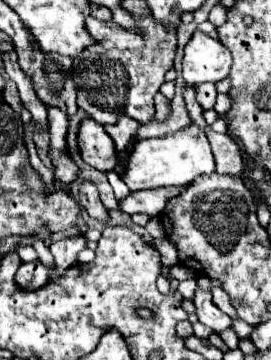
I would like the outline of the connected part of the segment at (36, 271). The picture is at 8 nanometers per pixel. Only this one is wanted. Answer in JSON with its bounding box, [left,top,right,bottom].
[16,260,52,290]

